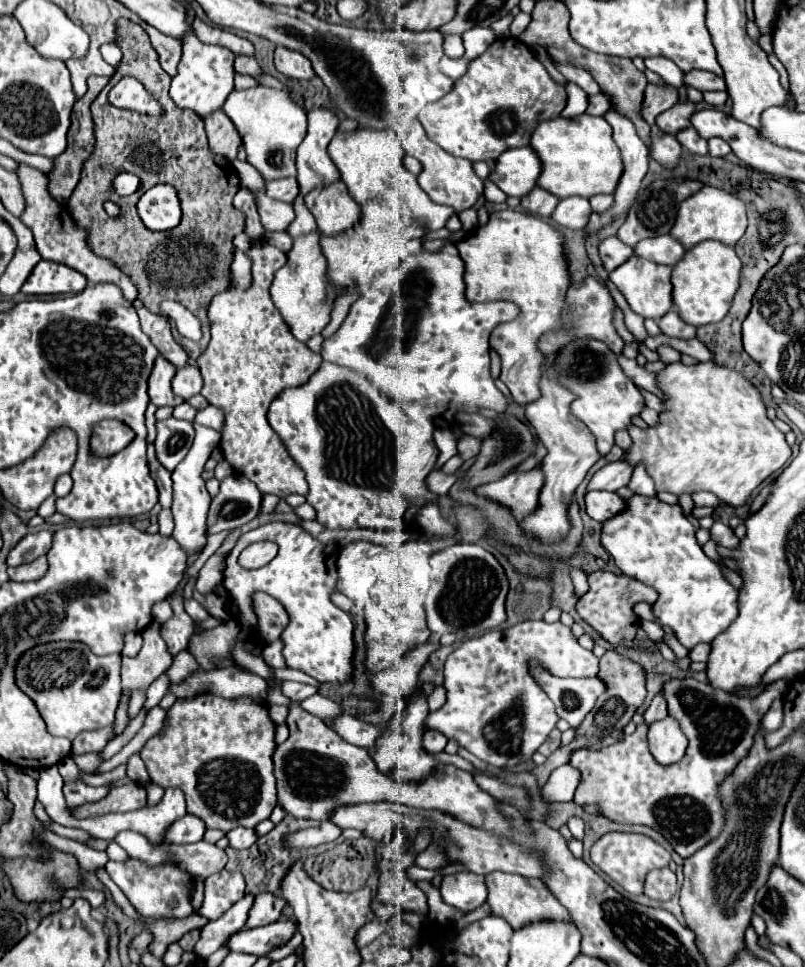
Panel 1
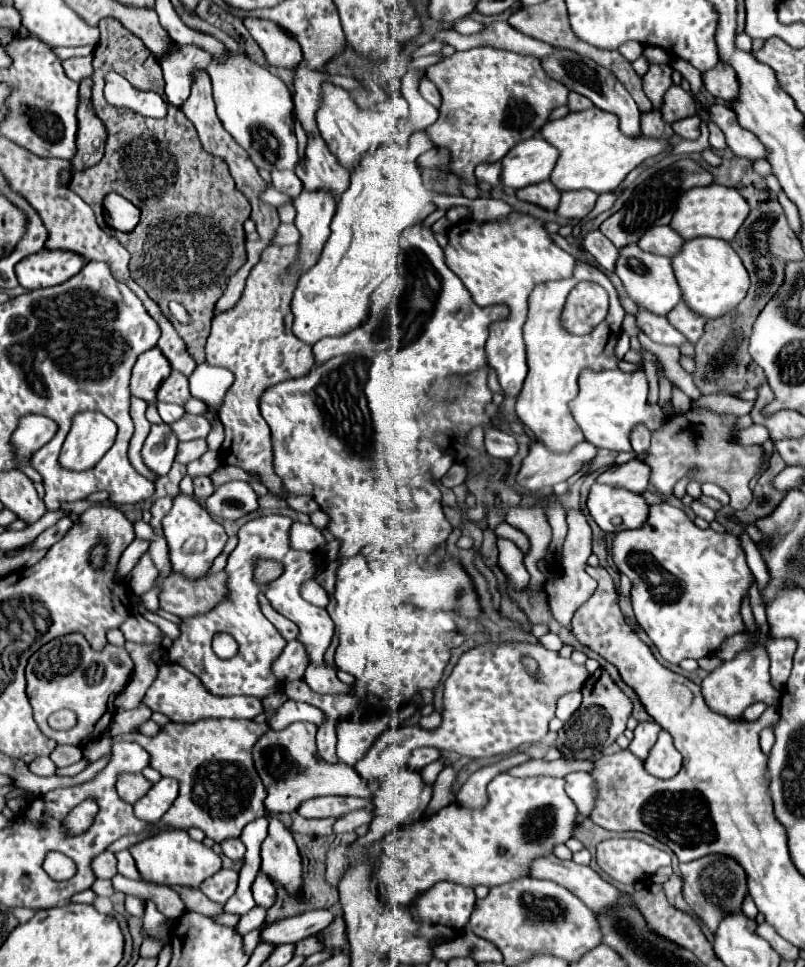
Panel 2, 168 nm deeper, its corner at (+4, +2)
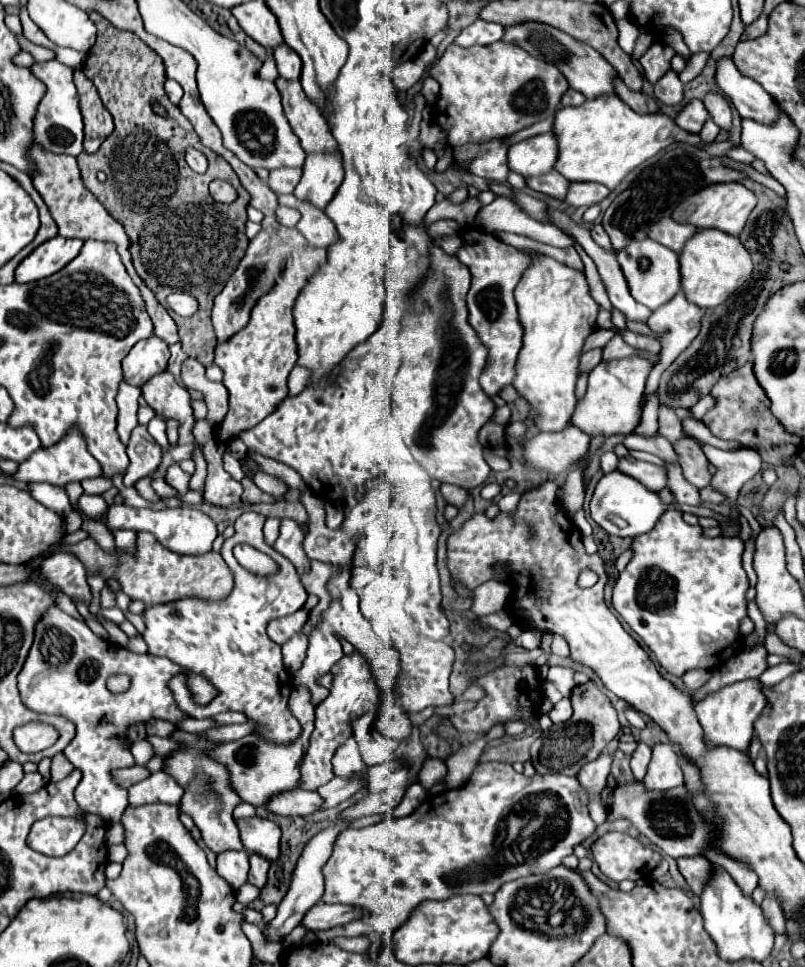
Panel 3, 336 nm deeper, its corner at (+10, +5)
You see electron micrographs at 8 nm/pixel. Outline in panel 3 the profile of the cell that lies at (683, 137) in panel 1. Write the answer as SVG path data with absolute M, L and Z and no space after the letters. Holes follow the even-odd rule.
M691 100L677 116L675 116L675 124L691 134L699 134L705 120L707 120L707 110L703 106L703 100Z

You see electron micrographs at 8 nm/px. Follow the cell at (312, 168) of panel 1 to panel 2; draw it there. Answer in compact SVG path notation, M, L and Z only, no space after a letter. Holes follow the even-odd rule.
M305 63L297 65L293 69L295 79L295 107L297 107L297 119L301 121L303 129L307 131L309 137L319 135L317 123L315 123L315 113L319 109L319 95L321 95L321 81L323 75L309 69Z

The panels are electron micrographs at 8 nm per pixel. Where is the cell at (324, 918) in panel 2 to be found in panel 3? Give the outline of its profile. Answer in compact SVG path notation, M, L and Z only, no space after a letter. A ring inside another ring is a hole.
M317 902L311 910L307 910L307 914L301 920L301 926L311 930L311 932L317 932L317 930L343 926L343 924L347 924L359 916L361 916L361 910L357 910L353 906Z

